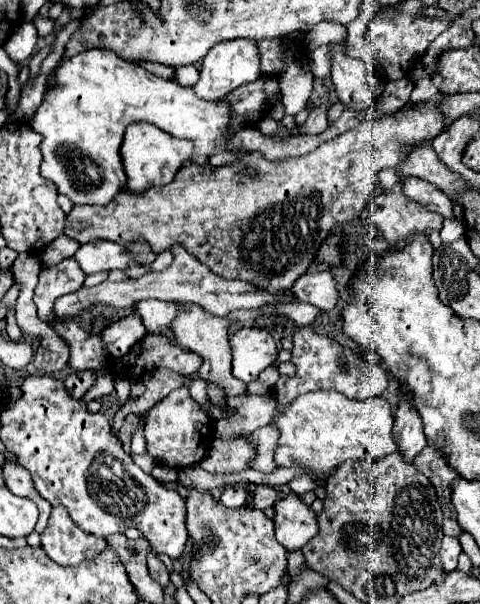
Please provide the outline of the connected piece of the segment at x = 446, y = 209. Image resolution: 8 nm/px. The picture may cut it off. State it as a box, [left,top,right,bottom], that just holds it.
[404,177,454,219]

